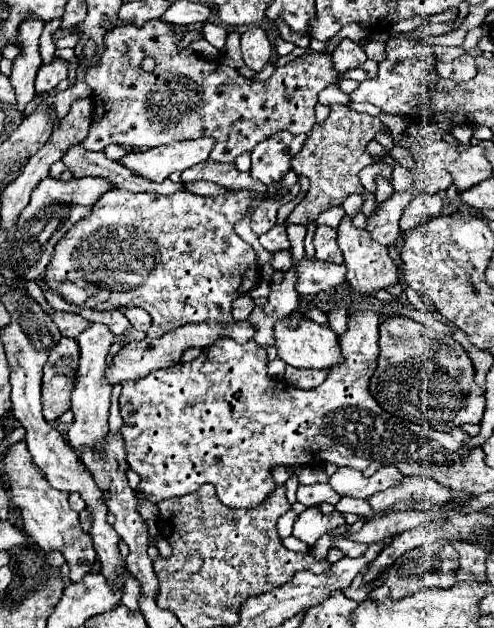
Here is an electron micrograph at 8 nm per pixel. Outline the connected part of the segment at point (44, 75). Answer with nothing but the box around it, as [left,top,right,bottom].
[35,58,67,94]

